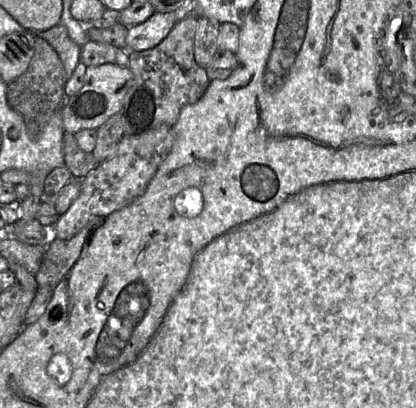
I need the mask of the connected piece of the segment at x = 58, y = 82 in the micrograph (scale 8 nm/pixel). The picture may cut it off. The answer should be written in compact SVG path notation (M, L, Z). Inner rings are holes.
M35 34L34 55L29 68L7 84L6 91L8 104L22 116L32 135L37 135L55 113L61 113L67 99L65 96L67 81L67 75L58 53L44 38Z

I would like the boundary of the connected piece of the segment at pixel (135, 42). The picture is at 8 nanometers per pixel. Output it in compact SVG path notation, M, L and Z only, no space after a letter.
M175 11L155 12L145 22L128 28L127 52L140 52L157 46L176 25Z

